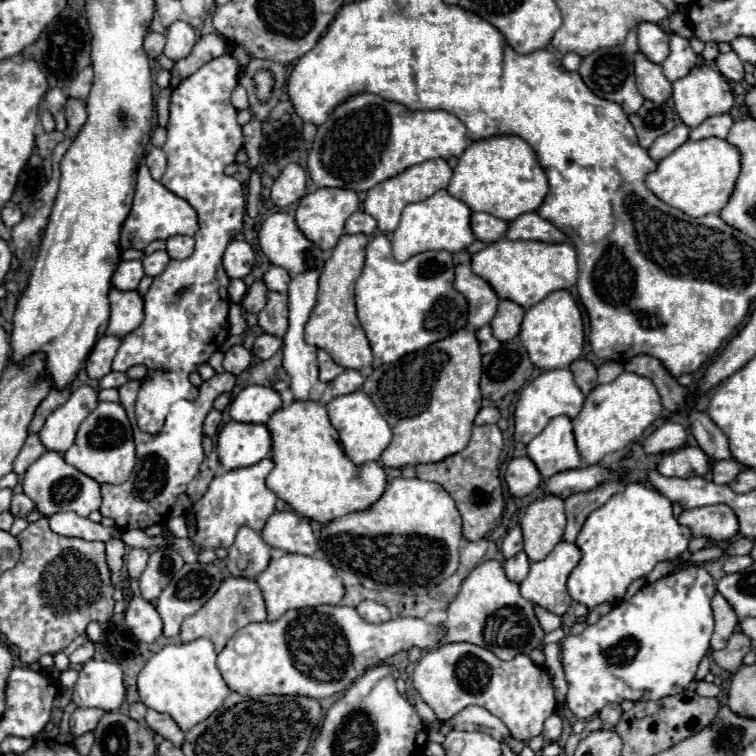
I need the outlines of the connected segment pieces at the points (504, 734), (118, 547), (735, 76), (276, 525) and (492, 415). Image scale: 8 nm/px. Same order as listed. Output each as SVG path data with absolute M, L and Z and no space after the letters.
M468 706L464 708L464 712L456 714L450 722L446 722L450 728L460 728L460 730L478 730L478 732L484 732L484 734L490 734L492 738L496 740L504 740L510 736L508 728L504 728L502 720L498 720L496 716L492 716L486 708L480 708L480 706Z
M114 538L106 542L106 562L112 574L112 586L116 588L120 582L120 570L122 570L122 556L124 556L124 542L120 538Z
M728 52L728 54L720 54L716 58L716 66L718 70L732 82L742 82L744 78L744 66L742 66L742 60L734 54L734 52Z
M292 510L274 512L262 530L262 538L272 548L304 556L312 556L318 548L308 518L300 518Z
M490 406L490 408L482 408L482 410L478 412L474 424L476 424L476 426L482 426L482 424L496 424L498 420L500 420L500 412L498 412L498 408Z

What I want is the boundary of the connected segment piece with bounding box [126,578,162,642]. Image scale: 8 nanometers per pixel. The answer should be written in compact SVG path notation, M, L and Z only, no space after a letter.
M130 578L130 588L134 590L134 598L126 610L126 624L140 642L154 642L162 634L162 620L156 608L140 596L138 582L134 578Z

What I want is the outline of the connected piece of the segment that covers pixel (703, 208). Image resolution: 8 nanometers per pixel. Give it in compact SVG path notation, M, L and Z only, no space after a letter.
M704 138L682 144L676 152L658 162L658 168L646 176L646 186L666 204L682 210L690 218L718 214L734 192L740 174L740 152L720 138Z

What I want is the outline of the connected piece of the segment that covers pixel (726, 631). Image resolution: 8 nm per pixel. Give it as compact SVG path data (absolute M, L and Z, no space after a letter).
M716 594L712 598L712 612L714 612L714 634L710 640L710 650L720 650L728 642L730 634L736 630L738 618L732 612L732 606L724 600L724 596Z

